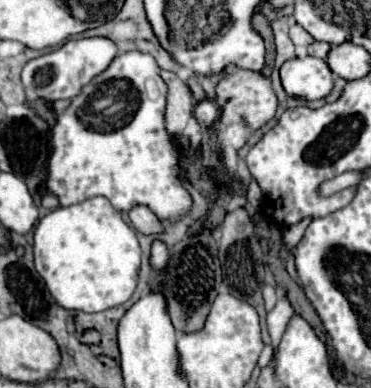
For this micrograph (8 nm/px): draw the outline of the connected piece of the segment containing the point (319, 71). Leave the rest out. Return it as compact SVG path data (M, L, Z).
M314 56L292 58L282 64L280 80L288 96L320 100L332 90L332 72L328 64Z

